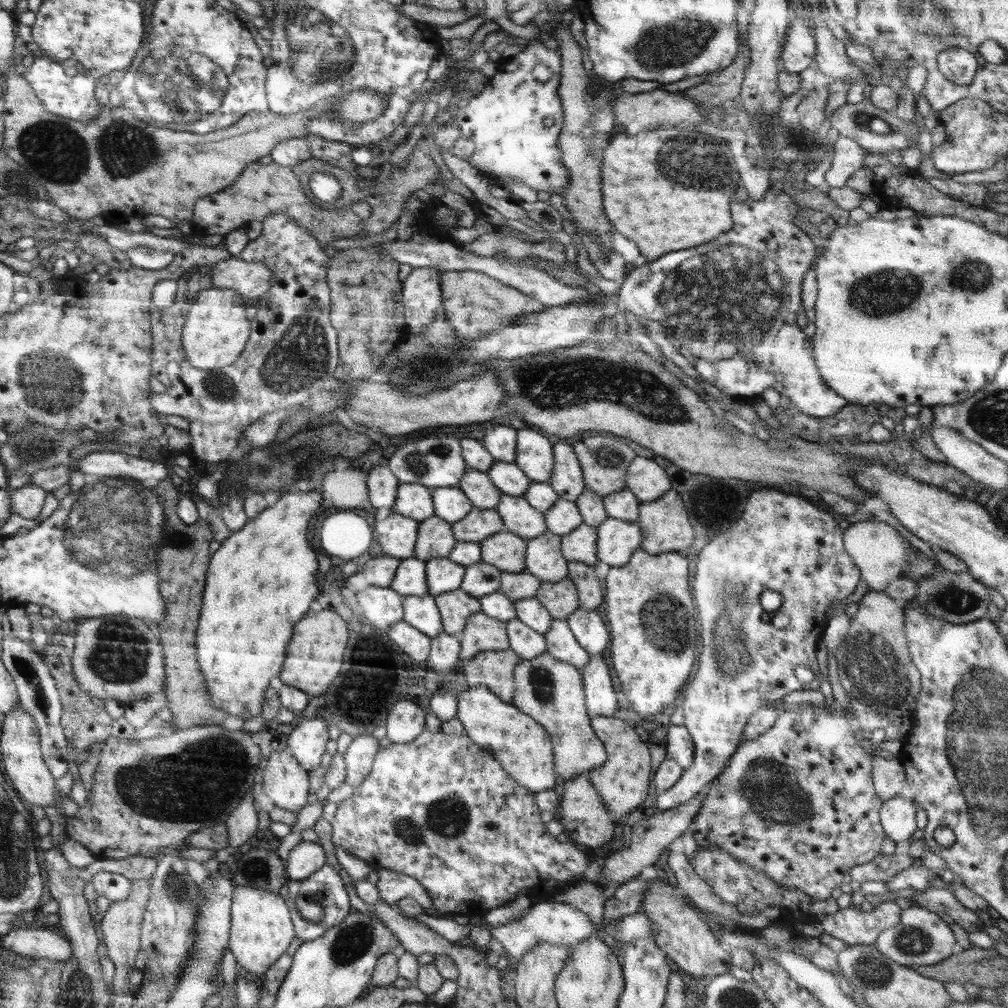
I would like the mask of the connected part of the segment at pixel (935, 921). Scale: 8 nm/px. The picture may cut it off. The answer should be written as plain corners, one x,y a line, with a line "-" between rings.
911,905
910,908
902,910
900,922
892,928
883,930
874,946
881,954
905,967
937,965
945,958
953,956
958,949
947,923
935,912
918,905

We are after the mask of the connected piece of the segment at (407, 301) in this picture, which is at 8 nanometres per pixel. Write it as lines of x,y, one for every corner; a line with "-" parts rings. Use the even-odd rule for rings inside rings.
438,267
413,268
403,282
401,301
408,333
420,334
440,312
444,304
443,273

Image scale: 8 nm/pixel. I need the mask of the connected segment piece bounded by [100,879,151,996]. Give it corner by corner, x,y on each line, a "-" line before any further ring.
137,879
130,882
130,891
129,896
124,900
114,900
111,902
107,912
103,913
100,928
102,929
102,936
104,936
104,944
108,949
107,958
115,966
110,990
113,990
115,993
125,991
134,996
132,994
133,990
128,988
127,984
129,984
129,976
135,970
136,955
138,955
138,951
141,948
141,922
151,893
148,879

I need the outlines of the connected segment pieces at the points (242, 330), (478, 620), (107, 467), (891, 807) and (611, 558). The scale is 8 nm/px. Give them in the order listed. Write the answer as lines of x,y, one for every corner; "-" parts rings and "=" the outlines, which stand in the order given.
212,286
198,293
197,300
189,308
181,337
182,350
185,350
185,359
199,369
221,369
233,365
245,351
248,334
250,322
242,295
232,289
=
482,612
468,617
459,637
461,639
459,659
462,661
470,660
478,653
509,648
506,623
=
96,451
80,459
82,474
98,477
132,479
142,483
155,483
168,479
168,468
162,462
151,462
146,457
128,456
120,451
=
900,795
884,801
879,813
880,824
885,836
893,842
908,841
918,830
916,804
=
608,517
596,527
597,530
597,557
610,567
624,566
636,549
641,548
642,531
638,522
628,522
619,518

